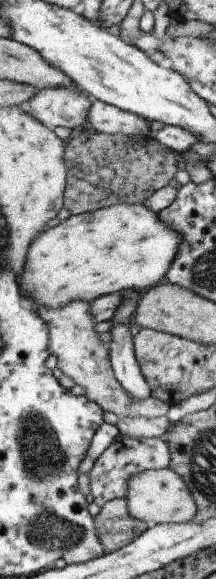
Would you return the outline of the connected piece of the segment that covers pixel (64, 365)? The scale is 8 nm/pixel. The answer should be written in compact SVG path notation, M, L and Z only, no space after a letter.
M24 298L25 302L31 306L31 308L34 309L35 313L38 313L39 316L43 316L43 320L47 320L47 324L50 325L51 330L51 338L50 338L50 344L51 344L51 354L55 354L58 357L58 364L57 367L69 378L73 380L76 384L79 386L82 386L84 388L84 391L86 393L86 396L89 396L89 400L93 400L101 406L104 410L107 410L108 412L113 412L117 417L145 417L145 418L155 418L160 416L167 417L167 414L169 414L170 411L170 405L167 404L167 402L161 402L159 398L155 398L153 396L149 396L147 400L135 400L135 396L131 396L131 392L127 392L127 388L123 388L123 384L119 382L118 377L115 374L114 365L112 364L111 360L111 351L110 351L110 345L101 342L101 336L99 336L99 332L97 332L97 322L95 322L95 316L93 316L93 312L91 312L91 303L85 302L85 300L75 300L73 304L67 304L67 308L43 308L43 306L39 306L39 304L35 304L35 302L27 301Z

